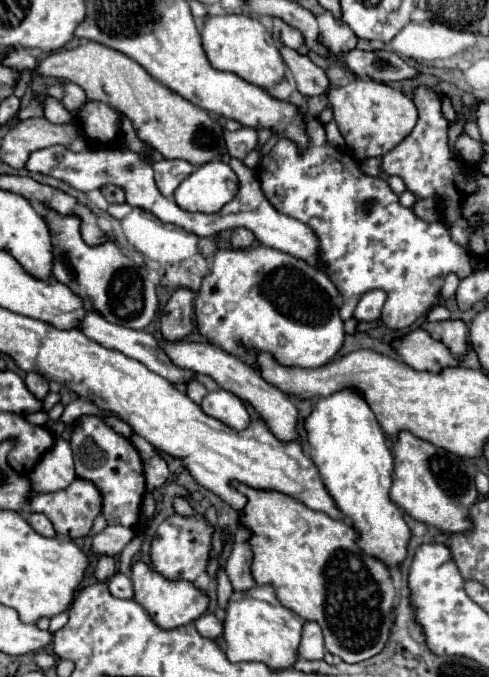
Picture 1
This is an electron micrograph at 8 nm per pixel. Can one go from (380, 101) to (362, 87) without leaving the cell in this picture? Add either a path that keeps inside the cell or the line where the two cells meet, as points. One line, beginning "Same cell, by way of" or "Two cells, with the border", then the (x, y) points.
Same cell, by way of (369, 90)

